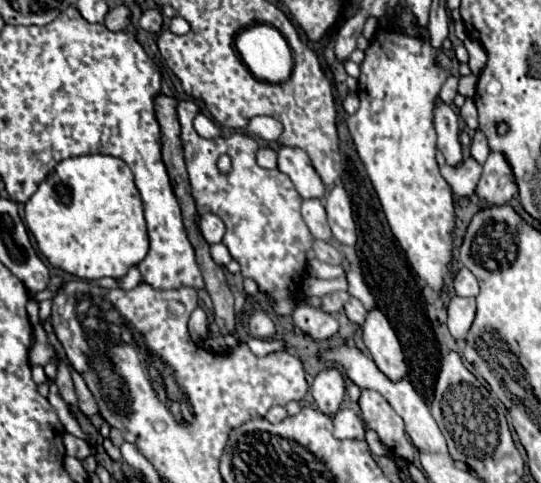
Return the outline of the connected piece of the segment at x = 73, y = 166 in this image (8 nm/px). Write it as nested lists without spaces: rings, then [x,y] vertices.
[[[83,155],[61,161],[25,203],[25,221],[47,261],[79,279],[121,279],[149,251],[143,201],[133,183],[133,173],[121,159],[109,155]]]

